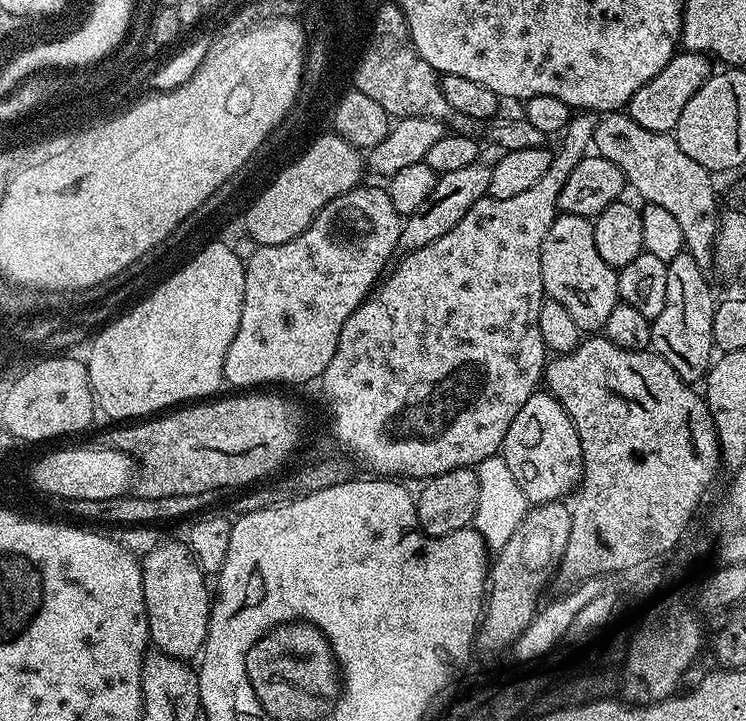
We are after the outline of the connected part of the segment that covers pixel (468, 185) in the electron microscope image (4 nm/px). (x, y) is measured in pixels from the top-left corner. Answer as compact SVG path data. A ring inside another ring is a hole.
M484 162L471 164L462 170L439 173L434 190L430 190L429 196L422 201L422 206L418 206L418 210L414 210L414 214L403 217L400 225L399 251L407 254L422 246L428 246L430 242L442 238L442 234L446 234L446 230L458 226L458 222L462 222L466 210L470 210L470 206L474 206L474 202L478 202L488 195L491 173L491 167L487 163L484 165Z

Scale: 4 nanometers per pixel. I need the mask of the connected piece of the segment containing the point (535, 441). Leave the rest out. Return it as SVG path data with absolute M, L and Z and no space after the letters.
M537 390L522 402L522 410L514 414L510 430L506 430L502 455L514 482L522 486L529 505L563 501L564 495L575 493L583 478L582 446L575 424L562 405L547 390Z

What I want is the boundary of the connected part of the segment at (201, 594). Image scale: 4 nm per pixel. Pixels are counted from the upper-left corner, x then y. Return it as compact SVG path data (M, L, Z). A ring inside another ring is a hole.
M168 540L148 557L143 557L142 590L148 615L148 639L159 651L191 661L203 649L208 637L208 623L213 597L206 574L200 569L187 543Z

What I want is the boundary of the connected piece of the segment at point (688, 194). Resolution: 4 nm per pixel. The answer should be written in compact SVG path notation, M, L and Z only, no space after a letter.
M627 111L603 113L596 121L591 147L595 155L606 158L622 170L627 187L641 196L641 201L662 206L682 226L685 249L705 270L714 264L716 231L720 225L721 209L716 209L716 188L712 185L713 173L698 166L682 146L678 146L675 135L655 132L638 126Z

